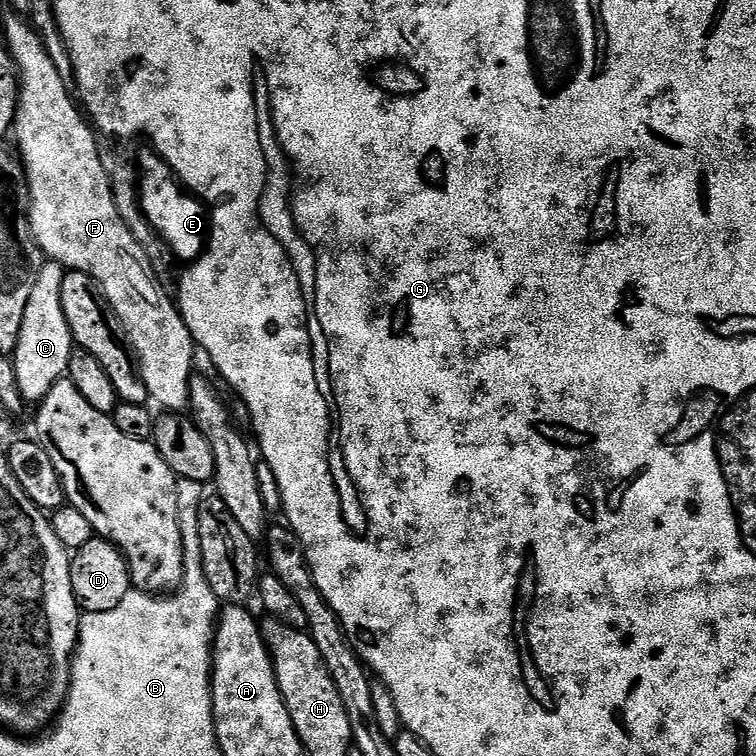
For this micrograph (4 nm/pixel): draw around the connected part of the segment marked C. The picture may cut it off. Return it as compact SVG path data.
M51 259L42 265L34 278L34 290L30 290L30 298L26 301L26 314L22 314L22 330L11 361L16 367L20 397L25 402L44 400L54 385L68 375L74 341L62 308L65 271L62 265Z

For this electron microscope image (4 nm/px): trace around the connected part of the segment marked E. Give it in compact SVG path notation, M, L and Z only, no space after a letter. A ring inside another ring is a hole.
M148 150L144 156L144 172L138 176L140 207L143 209L146 222L157 235L165 240L177 261L183 262L187 268L196 268L200 260L205 260L207 251L214 247L216 241L216 203L214 198L204 196L184 176L180 176L180 168L168 160L168 156L156 154Z

